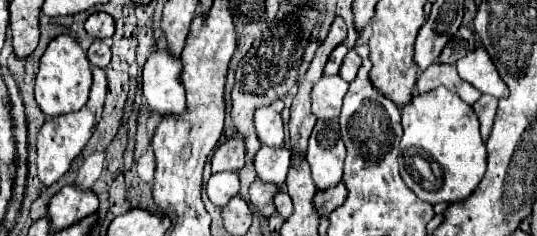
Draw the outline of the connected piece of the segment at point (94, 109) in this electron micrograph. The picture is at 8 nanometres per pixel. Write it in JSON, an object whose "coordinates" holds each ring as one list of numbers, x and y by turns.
{"coordinates":[[93,66,93,86,91,86,89,102,81,110,77,110,77,112,61,114,57,118,49,118,43,124,43,128,39,130,39,136,37,136,37,170,39,170,39,180,45,186,51,186,53,182,57,182,71,168,71,162,79,156,79,152,89,142,89,138,91,138,99,118,101,118,105,94,107,94,105,72,103,72,103,68]]}

